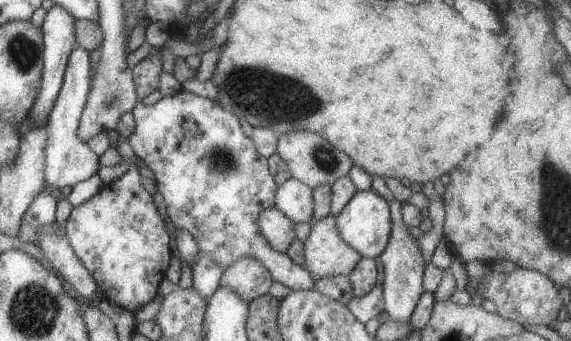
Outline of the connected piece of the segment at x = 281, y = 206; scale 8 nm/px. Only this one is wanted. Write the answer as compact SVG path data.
M292 177L277 185L274 208L286 215L293 223L309 223L312 219L314 202L310 187Z

